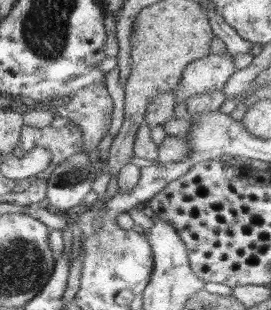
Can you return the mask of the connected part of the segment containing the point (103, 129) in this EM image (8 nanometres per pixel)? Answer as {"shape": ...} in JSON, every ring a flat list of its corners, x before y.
{"shape":[[98,80,66,99,62,114,79,126,83,138,82,150,96,154,99,142,109,134,113,120,113,99,105,81]]}

